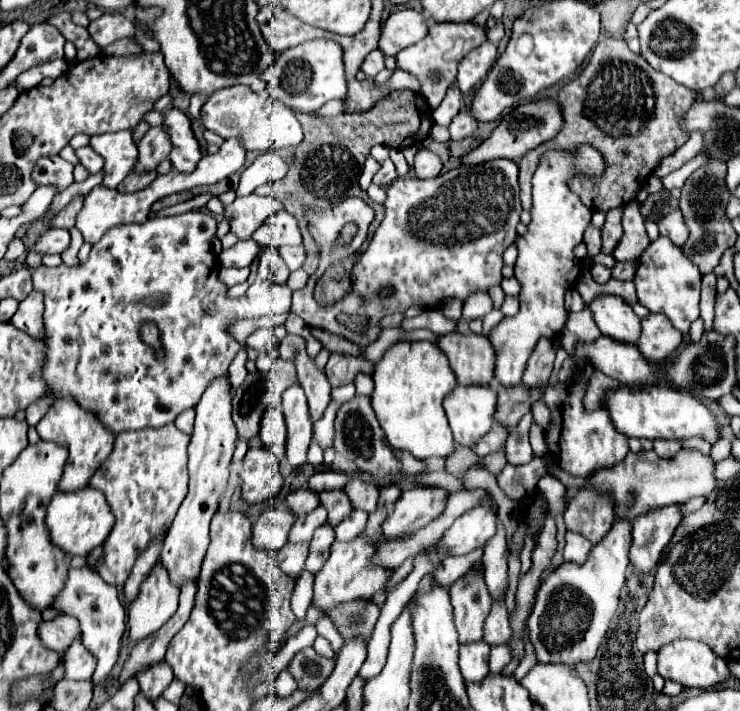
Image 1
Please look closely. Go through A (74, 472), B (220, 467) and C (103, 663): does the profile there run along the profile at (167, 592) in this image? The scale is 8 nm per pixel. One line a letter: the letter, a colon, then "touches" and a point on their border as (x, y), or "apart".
A: apart
B: touches (169, 573)
C: touches (126, 617)

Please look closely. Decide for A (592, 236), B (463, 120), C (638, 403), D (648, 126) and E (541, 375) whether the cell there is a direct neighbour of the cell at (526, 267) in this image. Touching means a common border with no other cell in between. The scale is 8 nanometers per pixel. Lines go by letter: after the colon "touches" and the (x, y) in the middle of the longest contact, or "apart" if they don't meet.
A: touches (584, 231)
B: apart
C: apart
D: touches (600, 152)
E: touches (532, 351)

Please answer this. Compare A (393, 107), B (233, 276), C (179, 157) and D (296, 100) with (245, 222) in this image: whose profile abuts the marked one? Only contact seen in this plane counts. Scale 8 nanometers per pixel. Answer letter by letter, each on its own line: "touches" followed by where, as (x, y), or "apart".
A: touches (271, 197)
B: apart
C: apart
D: apart

